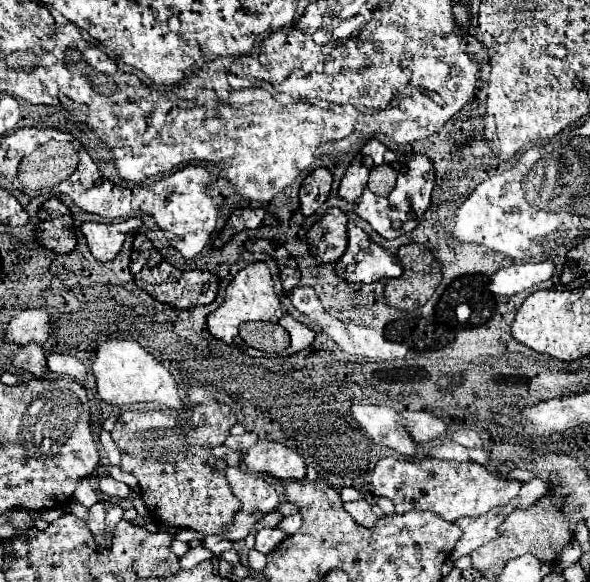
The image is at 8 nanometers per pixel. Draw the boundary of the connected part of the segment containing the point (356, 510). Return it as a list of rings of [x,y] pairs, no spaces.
[[[357,499],[357,501],[349,501],[349,503],[343,503],[345,511],[363,527],[373,527],[377,523],[377,517],[373,515],[371,511],[371,505],[365,501],[365,499]]]

